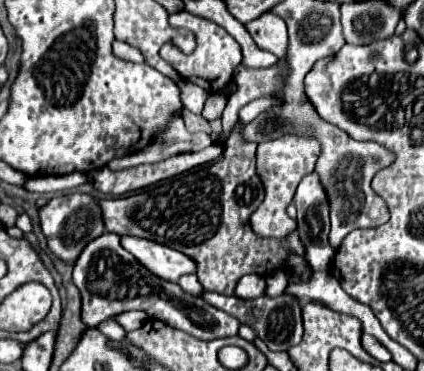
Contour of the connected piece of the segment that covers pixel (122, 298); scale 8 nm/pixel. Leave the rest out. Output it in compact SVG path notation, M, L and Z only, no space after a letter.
M102 234L86 244L74 262L74 284L82 294L82 320L94 328L104 320L112 320L126 310L142 310L150 318L164 320L166 324L194 334L200 340L216 340L236 336L240 322L210 306L202 296L186 294L176 282L166 282L146 270L130 252L120 246L118 234Z

